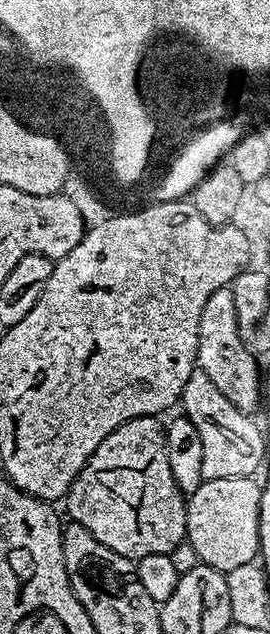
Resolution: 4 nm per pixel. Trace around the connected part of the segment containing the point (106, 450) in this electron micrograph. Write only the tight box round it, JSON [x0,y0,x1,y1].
[64,416,186,559]

